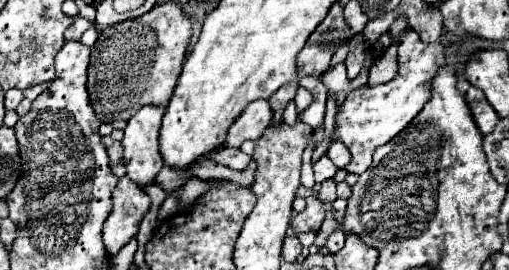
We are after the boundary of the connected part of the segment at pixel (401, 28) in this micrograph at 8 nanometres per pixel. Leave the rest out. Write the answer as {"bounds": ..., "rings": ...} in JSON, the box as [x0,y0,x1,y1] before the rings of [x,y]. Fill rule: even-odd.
{"bounds":[334,16,444,174],"rings":[[[400,16],[390,26],[390,36],[398,40],[398,74],[394,80],[378,86],[360,86],[352,90],[336,114],[336,130],[334,138],[340,140],[352,154],[350,164],[344,168],[350,174],[362,174],[372,164],[372,154],[378,146],[390,142],[398,132],[402,132],[410,120],[422,110],[422,106],[430,100],[430,84],[436,74],[438,64],[444,62],[444,46],[424,44],[420,36],[408,26],[406,16]]]}

